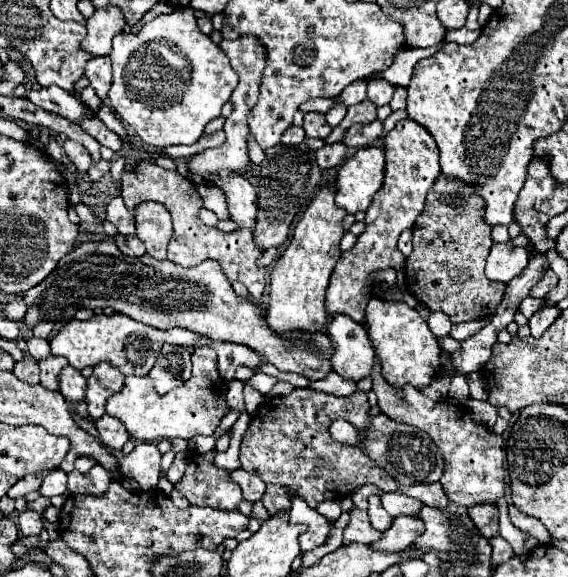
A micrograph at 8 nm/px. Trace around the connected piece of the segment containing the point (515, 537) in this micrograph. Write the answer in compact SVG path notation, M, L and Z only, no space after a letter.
M498 498L498 502L496 502L496 506L500 510L500 534L514 546L514 550L518 554L522 554L524 552L524 540L526 540L528 534L520 532L518 528L512 526L512 522L508 518L508 510L506 510L506 506L502 506L504 502L506 502L506 498Z

